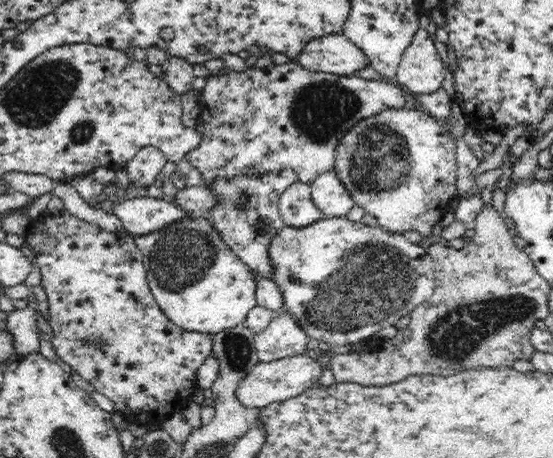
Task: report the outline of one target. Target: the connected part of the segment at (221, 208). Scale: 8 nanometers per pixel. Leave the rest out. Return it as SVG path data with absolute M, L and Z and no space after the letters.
M292 169L269 171L263 175L235 175L235 177L215 177L211 183L201 185L215 192L215 205L207 211L205 218L219 232L221 240L229 250L249 269L270 279L271 260L267 254L269 243L284 226L278 205L281 193L298 180Z

